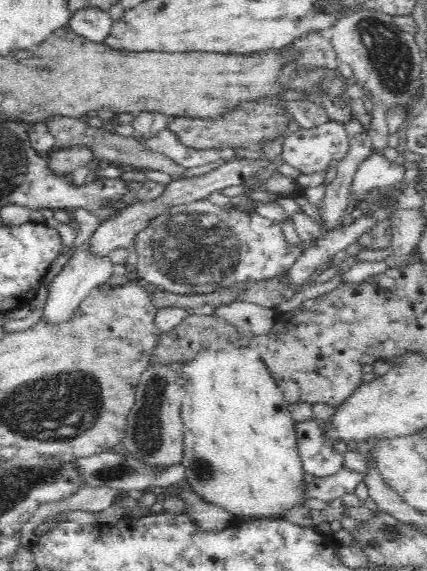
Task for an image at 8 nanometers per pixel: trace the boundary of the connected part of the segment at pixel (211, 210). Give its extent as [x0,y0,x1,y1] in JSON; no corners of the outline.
[134,200,302,295]

